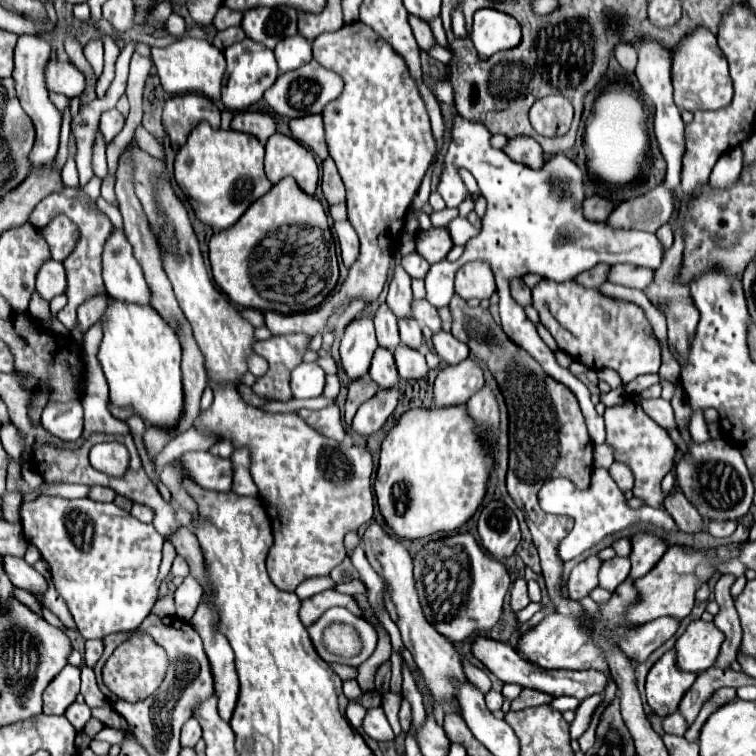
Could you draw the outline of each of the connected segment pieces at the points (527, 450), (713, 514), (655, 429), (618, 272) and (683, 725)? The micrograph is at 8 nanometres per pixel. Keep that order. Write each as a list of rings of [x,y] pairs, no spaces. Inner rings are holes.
[[[453,294],[449,302],[449,310],[453,316],[451,334],[465,342],[471,354],[483,362],[487,362],[489,370],[493,372],[507,408],[509,408],[509,472],[507,472],[507,490],[515,504],[523,510],[525,520],[529,524],[533,542],[539,550],[541,568],[545,576],[545,584],[549,594],[559,610],[559,614],[575,614],[579,618],[585,616],[585,608],[577,602],[561,596],[561,572],[563,562],[557,558],[557,546],[567,532],[571,532],[573,520],[569,516],[553,516],[539,508],[537,492],[539,488],[551,478],[567,478],[579,490],[589,486],[589,478],[593,472],[593,442],[587,434],[587,426],[583,424],[583,414],[579,412],[579,404],[573,392],[567,392],[563,384],[551,380],[535,360],[523,352],[517,344],[511,344],[507,336],[501,332],[501,326],[495,324],[489,310],[475,306],[471,308],[463,298]]]
[[[723,438],[703,444],[691,440],[689,450],[675,462],[675,478],[685,498],[709,520],[739,520],[749,512],[753,502],[753,482],[743,456],[737,446],[731,446]]]
[[[657,383],[643,392],[639,398],[629,398],[623,406],[613,406],[607,408],[603,416],[607,416],[607,444],[613,446],[615,450],[615,460],[625,462],[631,466],[635,474],[635,486],[633,494],[635,498],[643,500],[651,508],[663,510],[663,500],[665,492],[661,490],[661,480],[663,476],[673,468],[673,458],[675,458],[675,444],[661,428],[657,422],[653,422],[641,408],[641,398],[659,398],[661,396],[661,384]]]
[[[615,264],[609,272],[609,282],[639,290],[645,290],[649,284],[653,284],[653,280],[655,280],[655,270],[633,264]]]
[[[675,712],[675,714],[671,714],[671,716],[667,716],[667,718],[663,720],[663,730],[665,730],[667,734],[683,736],[683,734],[687,732],[687,728],[689,728],[689,724],[687,724],[687,720],[685,720],[679,712]]]

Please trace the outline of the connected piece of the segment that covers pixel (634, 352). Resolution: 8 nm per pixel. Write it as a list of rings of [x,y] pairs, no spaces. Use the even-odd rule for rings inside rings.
[[[543,278],[533,288],[533,306],[539,312],[541,324],[551,332],[559,348],[587,368],[611,368],[621,376],[623,384],[629,384],[641,374],[659,372],[659,342],[655,340],[645,310],[637,304],[603,296],[599,290],[585,288],[575,280],[559,284]]]

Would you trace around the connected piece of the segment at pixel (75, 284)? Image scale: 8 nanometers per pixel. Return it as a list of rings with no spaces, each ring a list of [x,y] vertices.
[[[51,194],[51,196],[47,196],[47,198],[43,198],[41,202],[39,202],[39,206],[35,206],[35,210],[31,212],[31,216],[29,216],[29,224],[33,224],[35,228],[43,228],[43,226],[47,226],[55,216],[59,216],[59,214],[65,214],[65,216],[69,216],[77,226],[79,226],[79,234],[81,234],[81,238],[79,238],[79,244],[75,246],[75,250],[71,252],[71,256],[63,262],[63,266],[65,266],[65,270],[67,270],[67,282],[69,282],[69,286],[67,286],[67,298],[69,298],[69,302],[67,302],[67,306],[57,314],[57,320],[67,328],[67,330],[73,330],[75,328],[75,312],[77,312],[77,308],[83,304],[83,302],[87,302],[87,300],[91,300],[91,298],[95,298],[95,296],[99,296],[99,294],[103,294],[105,292],[105,286],[103,286],[103,264],[101,264],[101,254],[103,254],[103,246],[105,246],[105,242],[109,240],[109,236],[111,236],[111,232],[113,232],[113,224],[111,224],[111,220],[103,214],[103,212],[99,212],[99,210],[93,210],[91,206],[89,206],[89,202],[81,202],[79,198],[67,198],[67,196],[63,196],[63,194]]]

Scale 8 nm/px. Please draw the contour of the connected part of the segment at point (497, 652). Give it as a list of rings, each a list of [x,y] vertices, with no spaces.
[[[477,636],[471,642],[471,652],[505,684],[509,684],[509,682],[521,684],[523,688],[535,688],[535,690],[547,692],[551,696],[575,696],[579,700],[585,700],[591,694],[603,692],[607,682],[613,678],[611,672],[599,672],[599,670],[545,670],[545,668],[539,668],[539,666],[523,660],[507,642],[493,640],[487,636]]]

